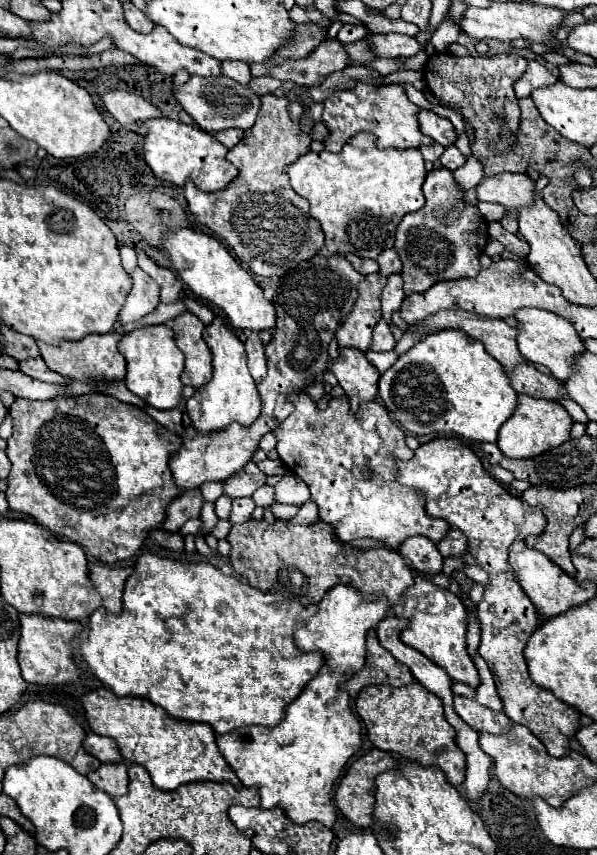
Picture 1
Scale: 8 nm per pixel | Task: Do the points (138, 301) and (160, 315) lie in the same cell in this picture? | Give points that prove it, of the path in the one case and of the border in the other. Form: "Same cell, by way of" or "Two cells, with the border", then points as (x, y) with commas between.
Two cells, with the border (120, 328), (127, 326), (127, 324), (141, 321), (144, 317), (147, 317), (151, 312), (154, 312), (155, 308), (157, 308), (157, 306), (160, 303)

